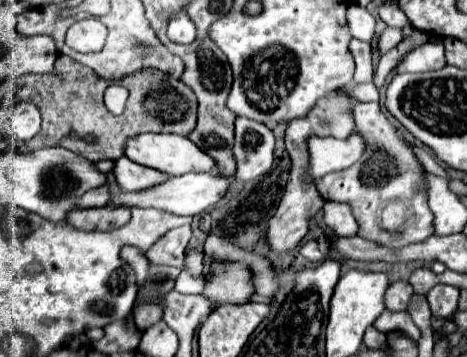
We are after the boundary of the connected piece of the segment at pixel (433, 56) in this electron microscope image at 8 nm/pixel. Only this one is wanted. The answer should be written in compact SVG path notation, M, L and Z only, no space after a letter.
M425 42L423 46L415 48L411 54L407 54L407 58L395 68L397 74L403 72L429 72L429 70L439 70L443 68L445 62L445 54L443 54L443 44L441 42Z

